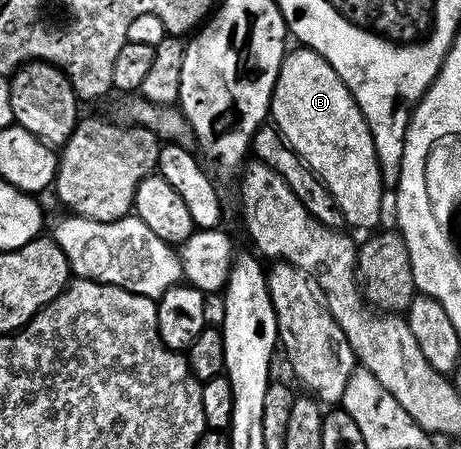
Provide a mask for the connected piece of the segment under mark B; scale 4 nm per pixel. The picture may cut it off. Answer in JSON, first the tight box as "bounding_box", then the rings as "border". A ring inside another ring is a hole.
{"bounding_box":[271,48,383,229],"border":[[[310,48],[294,49],[282,59],[281,72],[275,78],[277,93],[271,96],[272,119],[289,145],[321,177],[327,190],[335,194],[346,225],[376,229],[381,220],[383,185],[371,130],[351,90],[332,66]]]}

